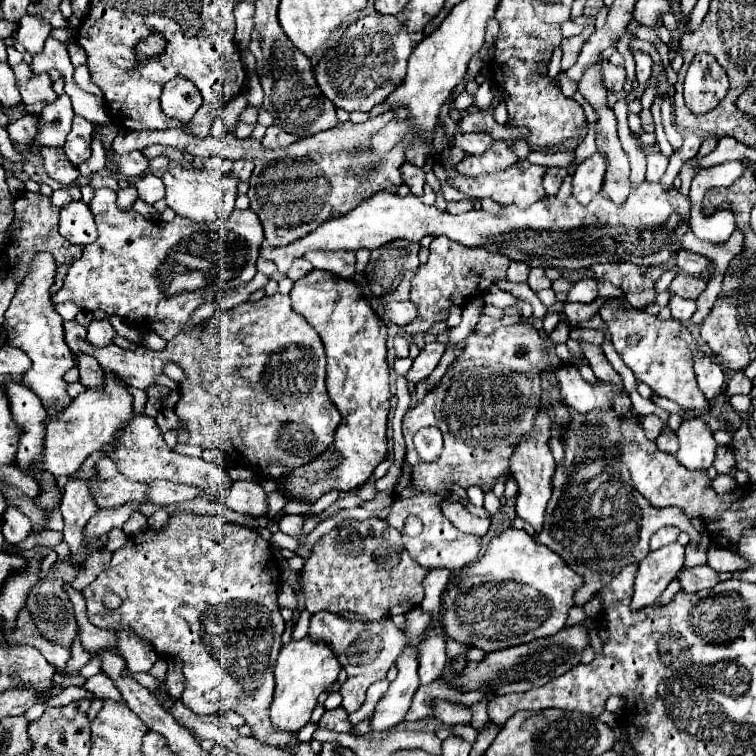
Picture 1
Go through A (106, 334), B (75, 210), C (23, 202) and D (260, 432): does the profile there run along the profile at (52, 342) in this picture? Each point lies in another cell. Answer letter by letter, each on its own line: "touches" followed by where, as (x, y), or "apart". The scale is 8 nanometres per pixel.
A: apart
B: apart
C: touches (54, 273)
D: touches (66, 341)

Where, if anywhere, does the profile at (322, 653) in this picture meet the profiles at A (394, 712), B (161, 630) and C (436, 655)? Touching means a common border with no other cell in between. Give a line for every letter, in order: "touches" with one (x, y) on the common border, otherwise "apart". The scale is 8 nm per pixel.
A: apart
B: touches (271, 698)
C: apart

